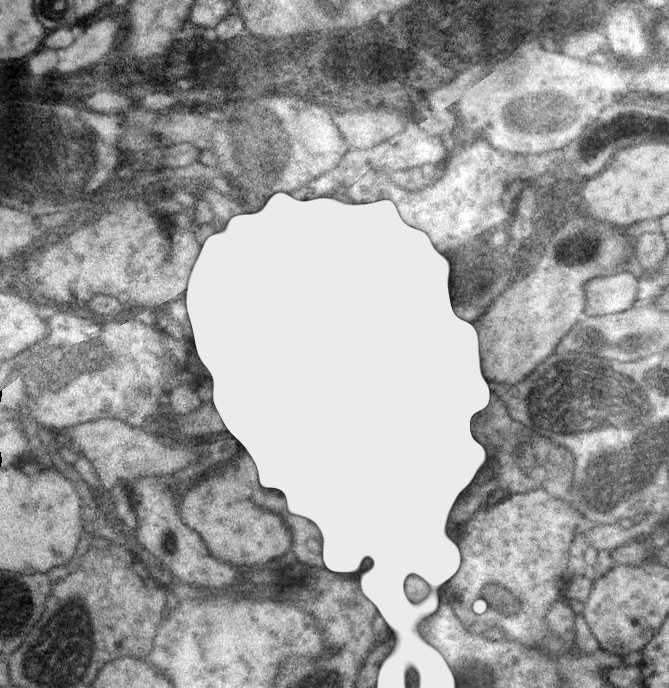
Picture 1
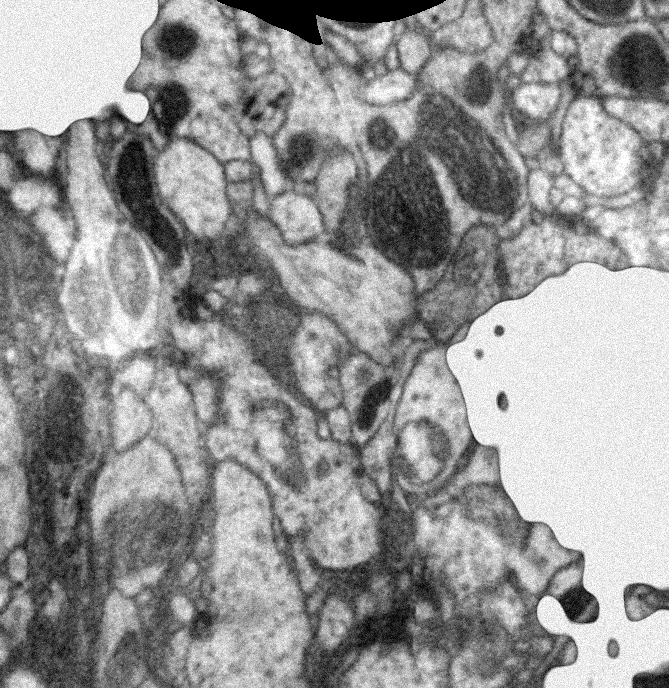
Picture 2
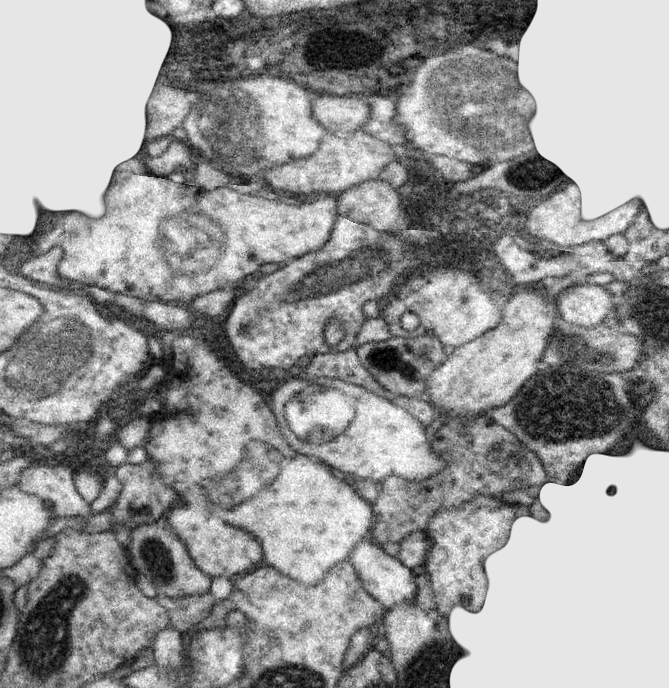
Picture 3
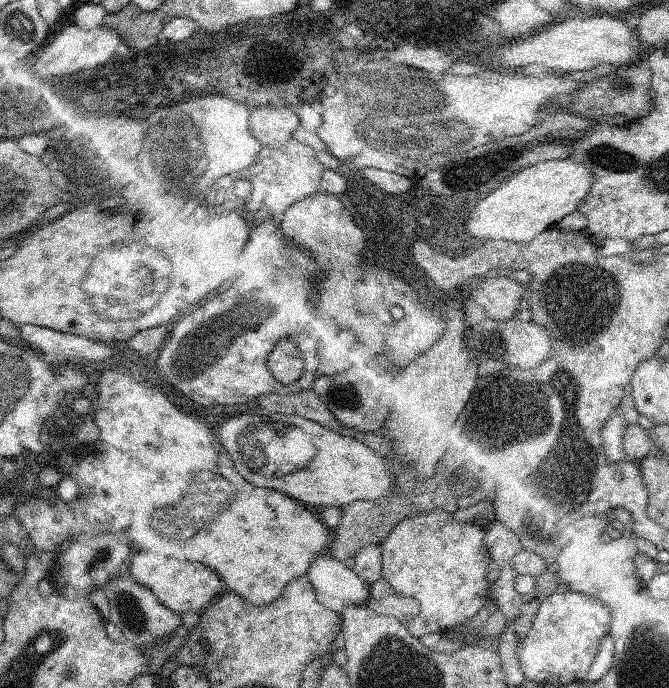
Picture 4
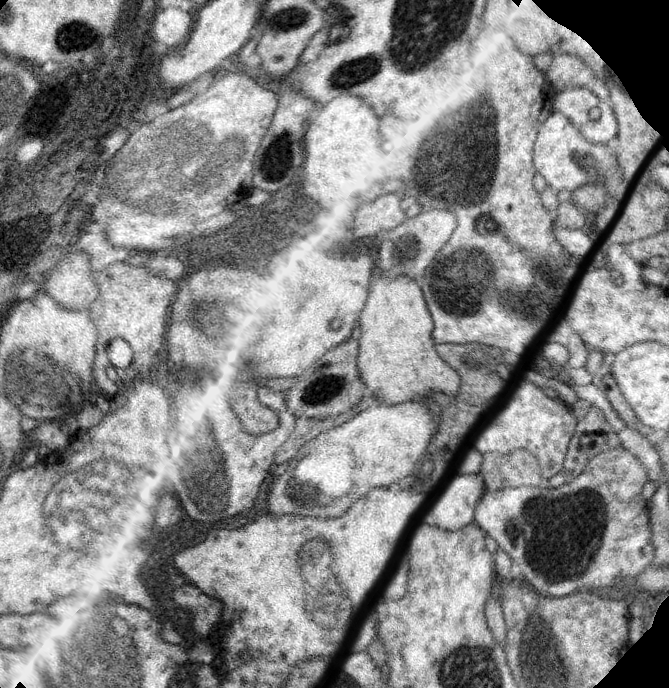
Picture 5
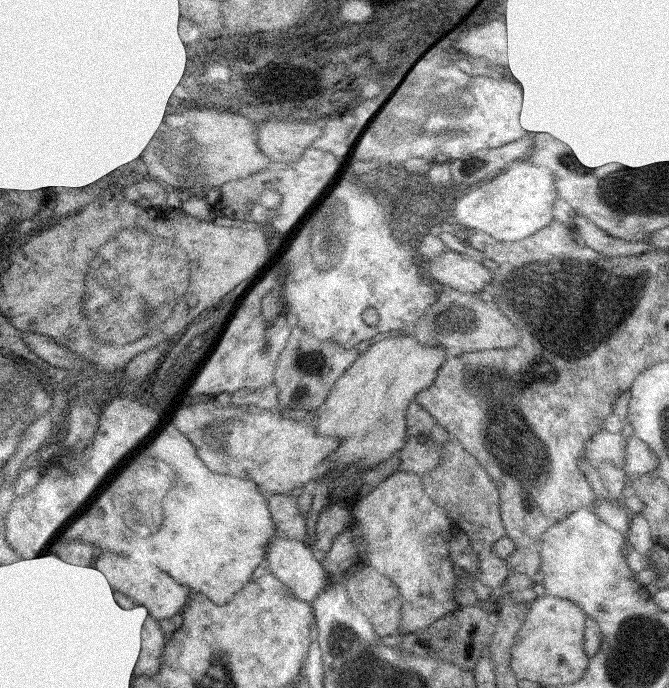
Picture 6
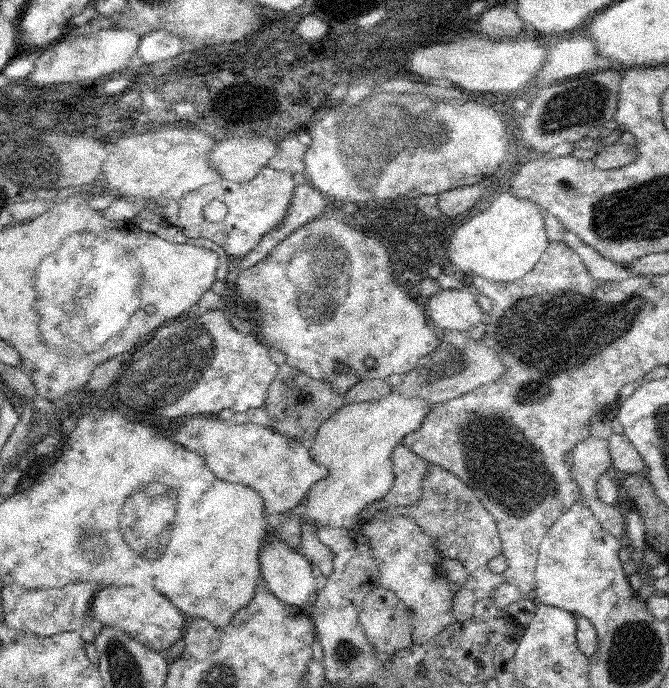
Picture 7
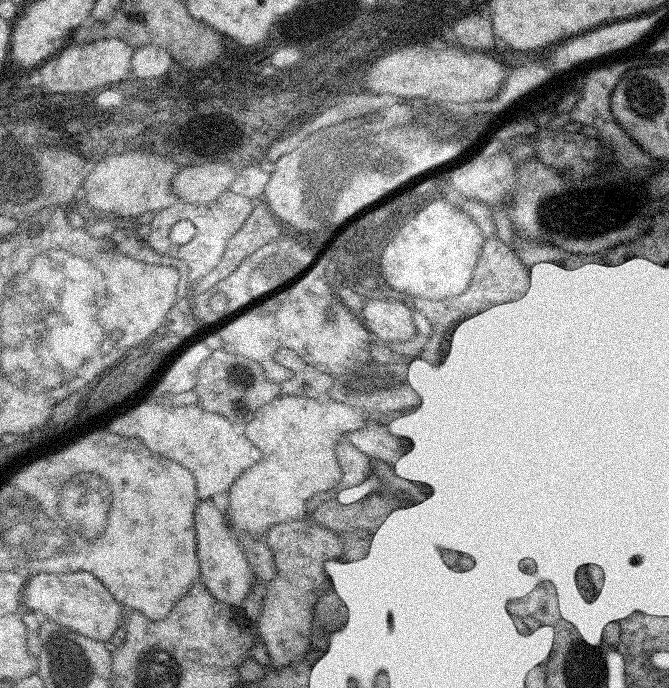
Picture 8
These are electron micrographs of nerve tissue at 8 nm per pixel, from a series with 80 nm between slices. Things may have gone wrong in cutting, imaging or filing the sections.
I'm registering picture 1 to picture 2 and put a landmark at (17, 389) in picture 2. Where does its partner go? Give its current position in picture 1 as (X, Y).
(386, 15)

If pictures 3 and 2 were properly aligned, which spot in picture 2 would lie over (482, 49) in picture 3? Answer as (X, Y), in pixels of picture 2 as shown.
(61, 296)

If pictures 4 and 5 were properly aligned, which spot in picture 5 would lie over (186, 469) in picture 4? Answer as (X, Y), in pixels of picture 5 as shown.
(295, 557)

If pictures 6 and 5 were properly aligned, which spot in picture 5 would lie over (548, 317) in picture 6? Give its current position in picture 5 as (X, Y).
(450, 187)

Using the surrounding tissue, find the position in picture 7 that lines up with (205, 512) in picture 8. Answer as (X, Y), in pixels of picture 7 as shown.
(267, 525)

